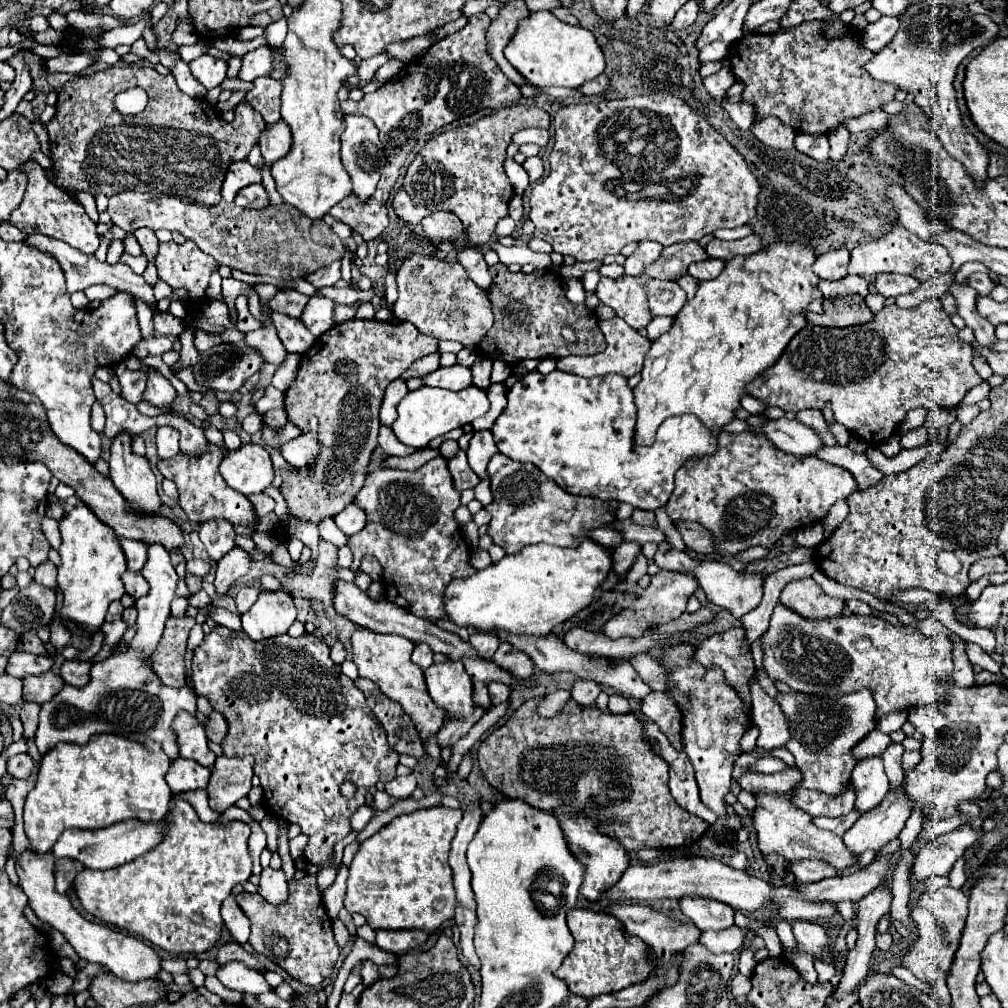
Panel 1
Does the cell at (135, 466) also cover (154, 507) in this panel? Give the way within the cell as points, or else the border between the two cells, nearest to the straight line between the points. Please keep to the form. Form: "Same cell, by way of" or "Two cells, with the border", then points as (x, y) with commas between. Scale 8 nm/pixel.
Same cell, by way of (140, 487)

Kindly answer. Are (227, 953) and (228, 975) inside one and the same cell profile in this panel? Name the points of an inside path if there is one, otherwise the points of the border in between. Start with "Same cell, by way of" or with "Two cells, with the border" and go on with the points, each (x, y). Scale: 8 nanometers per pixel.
Two cells, with the border (220, 965), (240, 962), (240, 964), (243, 964), (244, 966), (246, 966), (246, 968), (250, 968), (250, 970), (257, 970), (258, 972), (263, 973)

